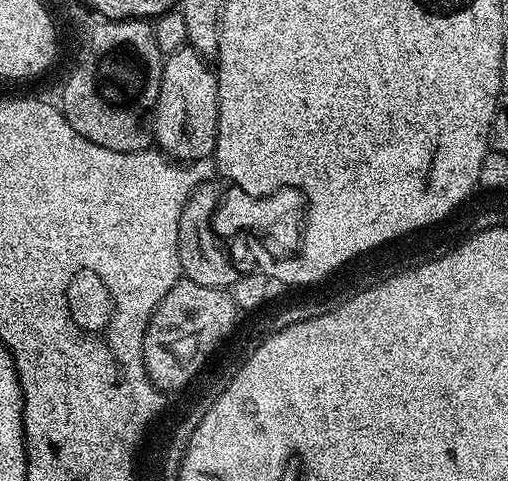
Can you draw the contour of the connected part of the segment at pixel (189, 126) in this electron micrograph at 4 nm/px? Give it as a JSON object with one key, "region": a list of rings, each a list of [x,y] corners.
{"region":[[[183,46],[162,62],[160,94],[152,117],[152,140],[165,155],[179,162],[213,157],[218,137],[218,78],[207,57]]]}

